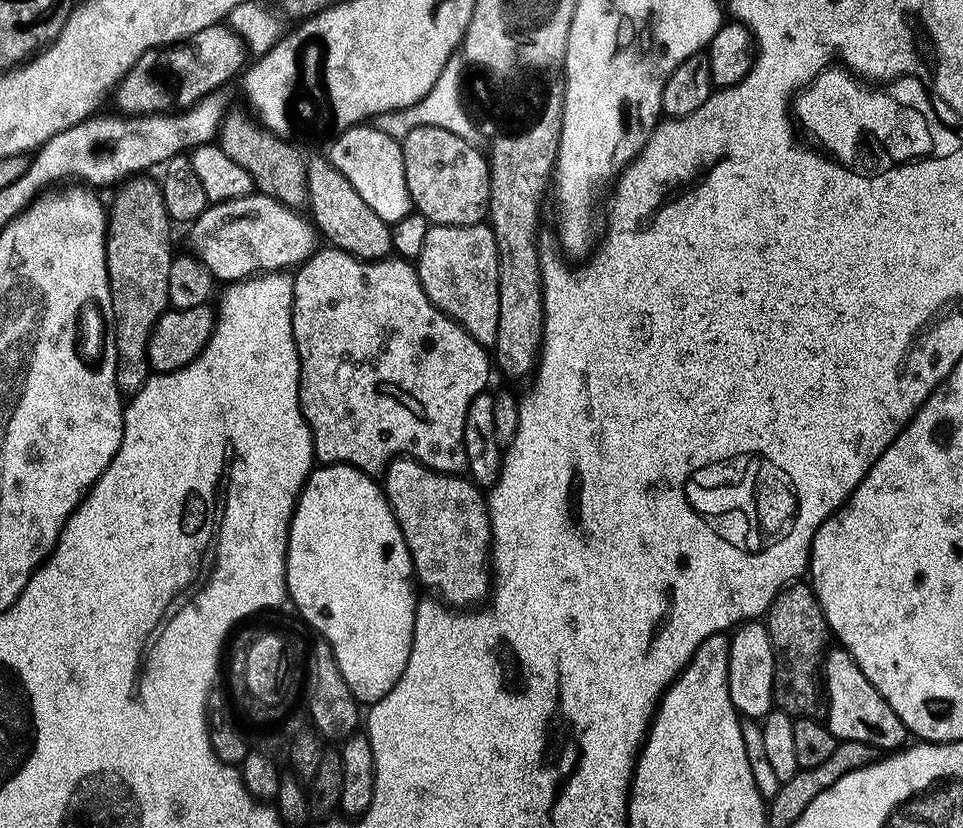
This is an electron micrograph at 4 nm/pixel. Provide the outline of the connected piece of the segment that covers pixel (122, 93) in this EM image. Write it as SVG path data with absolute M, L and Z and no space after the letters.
M224 22L206 26L206 30L198 30L189 40L163 50L144 52L114 89L114 100L116 96L116 104L121 108L117 109L133 117L172 114L190 108L203 96L220 90L227 80L235 81L246 64L244 54L244 41Z

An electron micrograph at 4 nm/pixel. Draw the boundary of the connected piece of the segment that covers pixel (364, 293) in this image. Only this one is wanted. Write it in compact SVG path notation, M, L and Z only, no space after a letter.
M317 247L316 251L295 269L292 276L292 333L300 359L300 409L312 431L312 451L321 465L349 464L359 472L380 474L396 457L412 457L436 472L460 474L465 471L466 410L470 410L470 402L474 402L479 392L489 387L490 352L458 321L451 320L445 312L434 307L430 298L426 298L426 290L422 290L422 282L409 261L403 258L360 260L341 248Z

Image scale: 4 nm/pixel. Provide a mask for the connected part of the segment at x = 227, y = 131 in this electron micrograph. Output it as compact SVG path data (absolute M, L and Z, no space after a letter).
M240 112L234 113L233 116L232 113L225 115L218 133L220 149L246 169L251 175L255 189L261 195L274 197L280 204L291 208L301 207L307 201L305 157L302 158L290 144L291 141L271 133L264 125L249 116L243 116Z

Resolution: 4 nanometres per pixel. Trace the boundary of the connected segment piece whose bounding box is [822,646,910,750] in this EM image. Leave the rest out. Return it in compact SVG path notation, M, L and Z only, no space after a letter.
M842 646L829 647L824 653L824 663L822 665L822 688L826 693L826 712L828 717L826 723L837 741L849 740L850 742L862 742L872 745L873 749L888 748L884 750L899 750L905 747L910 733L898 714L890 710L886 698L878 694L878 690L862 674L858 662Z

